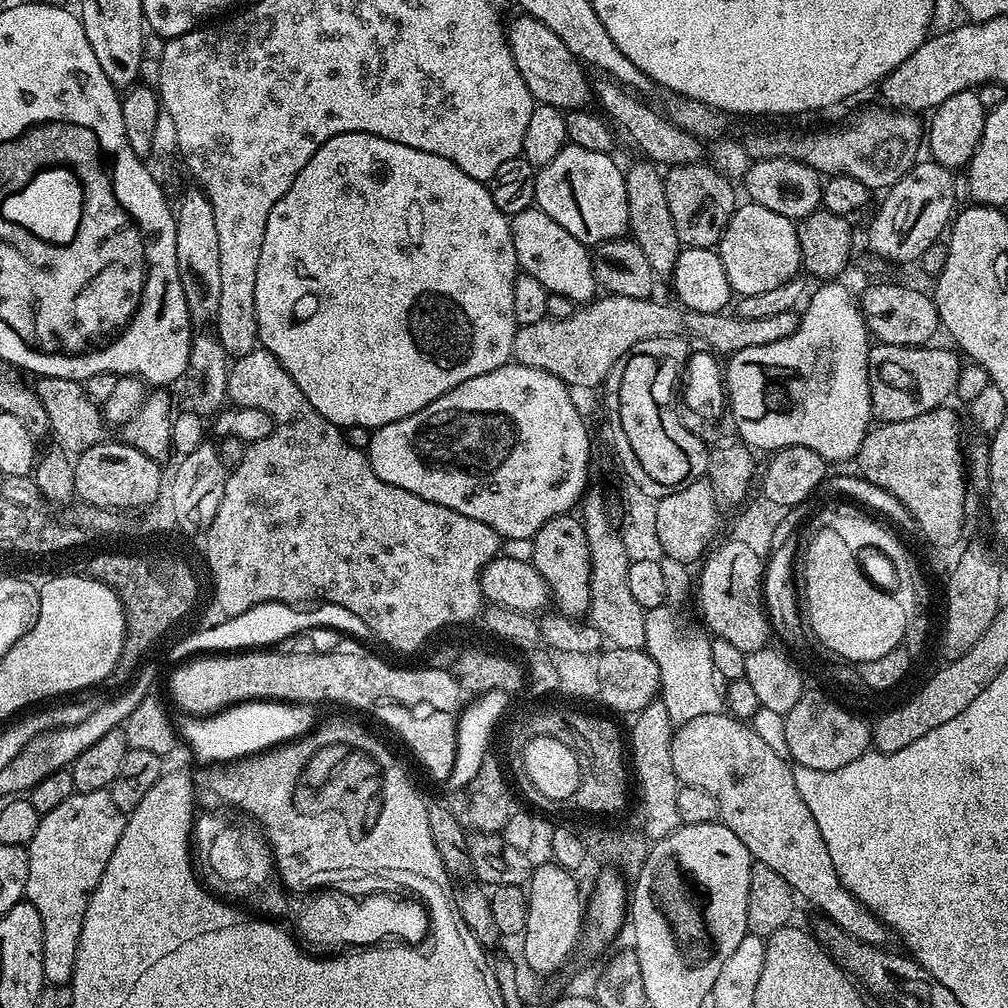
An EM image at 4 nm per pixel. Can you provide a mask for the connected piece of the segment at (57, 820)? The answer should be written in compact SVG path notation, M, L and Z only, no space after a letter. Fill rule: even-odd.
M94 790L93 792L74 791L60 806L49 813L41 815L38 831L26 845L28 849L28 877L24 895L27 903L38 910L38 918L42 918L42 970L48 984L71 985L74 974L74 962L78 958L78 938L82 934L82 918L86 918L86 906L102 878L102 870L106 870L106 862L110 862L110 854L114 854L114 846L118 846L118 838L122 838L126 814L114 806L111 791Z

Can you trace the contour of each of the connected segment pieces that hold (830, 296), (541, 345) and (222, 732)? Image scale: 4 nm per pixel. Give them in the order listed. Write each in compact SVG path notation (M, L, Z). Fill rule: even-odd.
M840 282L821 283L820 289L811 293L802 308L800 327L794 334L782 338L782 342L731 353L729 360L732 361L726 364L726 404L732 407L739 439L748 448L765 448L765 453L771 454L777 448L806 446L825 462L851 461L859 452L874 420L868 381L870 335L857 297L836 283Z
M604 294L577 307L570 318L554 319L547 316L538 322L519 325L512 347L513 361L546 370L578 390L599 387L618 358L638 342L654 337L683 337L692 332L694 312L655 300Z
M250 700L209 714L178 710L171 715L170 719L177 737L188 744L200 761L210 762L209 764L225 764L304 736L317 727L319 721L317 712L319 712L317 707L308 703Z

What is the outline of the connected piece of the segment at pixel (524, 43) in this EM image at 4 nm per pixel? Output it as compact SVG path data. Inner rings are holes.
M516 14L506 24L508 45L514 58L514 66L518 66L518 74L526 82L533 101L536 104L549 104L561 110L587 109L588 99L594 96L594 88L588 84L585 65L576 59L566 42L550 26L527 14Z

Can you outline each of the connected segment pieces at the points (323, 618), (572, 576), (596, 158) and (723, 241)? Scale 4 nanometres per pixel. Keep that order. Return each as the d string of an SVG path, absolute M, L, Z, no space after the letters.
M318 602L308 606L293 606L291 604L259 604L237 616L221 619L221 624L213 628L204 628L185 640L180 640L173 646L172 652L177 661L184 662L197 654L232 654L237 650L256 650L261 646L272 646L275 640L288 640L299 632L312 628L330 628L340 634L344 626L350 622L351 611L333 603Z
M572 514L550 518L550 522L546 522L542 530L538 530L538 534L532 537L530 547L532 547L530 562L547 582L551 599L560 607L557 609L569 618L583 617L590 606L592 569L590 546L586 542L583 523Z
M572 143L565 144L564 148L545 168L536 173L536 203L535 207L541 208L562 230L570 230L578 242L589 246L605 244L607 240L621 239L629 231L627 214L627 192L624 181L623 167L612 161L609 153L599 153L597 150L586 150L582 146Z
M751 202L736 208L721 234L718 251L732 291L740 298L774 290L774 286L782 286L782 282L797 275L802 268L796 224L782 218L782 214L774 214L774 210L766 210L766 206Z

